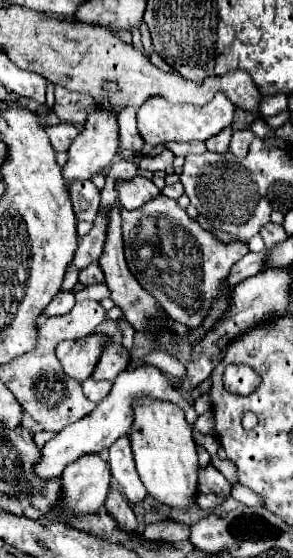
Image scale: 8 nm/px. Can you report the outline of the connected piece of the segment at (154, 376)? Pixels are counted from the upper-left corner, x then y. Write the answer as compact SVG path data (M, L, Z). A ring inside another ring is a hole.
M140 365L140 367L126 369L126 371L118 373L118 377L116 377L108 397L102 399L90 415L86 415L84 419L68 425L52 441L48 441L42 447L42 461L34 467L36 475L40 479L56 479L56 477L62 475L62 469L66 465L70 465L70 461L76 461L78 457L82 457L86 453L100 453L100 455L104 455L108 451L108 447L118 437L122 437L122 435L126 435L130 431L130 427L132 427L132 407L134 407L134 401L138 397L162 399L162 401L171 401L178 404L183 409L185 418L191 426L198 417L193 406L180 393L176 393L172 389L172 385L168 383L166 375L158 367L154 367L154 365Z

